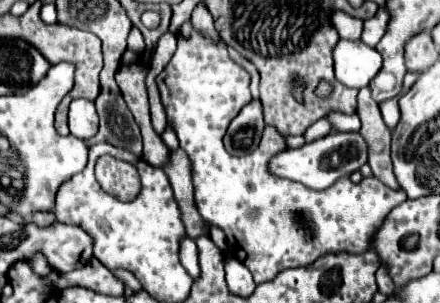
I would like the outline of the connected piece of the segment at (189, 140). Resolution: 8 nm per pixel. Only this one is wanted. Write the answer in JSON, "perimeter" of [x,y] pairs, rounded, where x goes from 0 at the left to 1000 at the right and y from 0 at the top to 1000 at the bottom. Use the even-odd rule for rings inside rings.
{"perimeter":[[[418,76],[405,102],[405,162],[391,182],[386,208],[359,248],[355,274],[364,294],[364,327],[377,366],[377,406],[395,426],[409,485],[423,498],[436,551],[436,611],[441,611],[441,663],[459,723],[482,743],[495,743],[514,769],[518,822],[568,888],[577,934],[605,934],[623,921],[636,894],[659,881],[695,881],[714,868],[723,848],[741,835],[827,835],[841,822],[841,782],[850,756],[873,729],[873,716],[891,696],[891,683],[923,663],[918,624],[886,624],[868,611],[855,584],[832,584],[818,604],[800,604],[791,584],[764,597],[750,624],[714,630],[691,617],[686,604],[668,604],[659,591],[636,591],[609,571],[609,531],[632,498],[650,492],[641,446],[618,416],[602,416],[586,492],[564,518],[527,518],[509,492],[507,452],[516,422],[543,366],[570,330],[564,294],[568,248],[536,215],[509,149],[486,149],[468,122],[459,122],[432,76]],[[414,96],[432,96],[427,116]]]}

